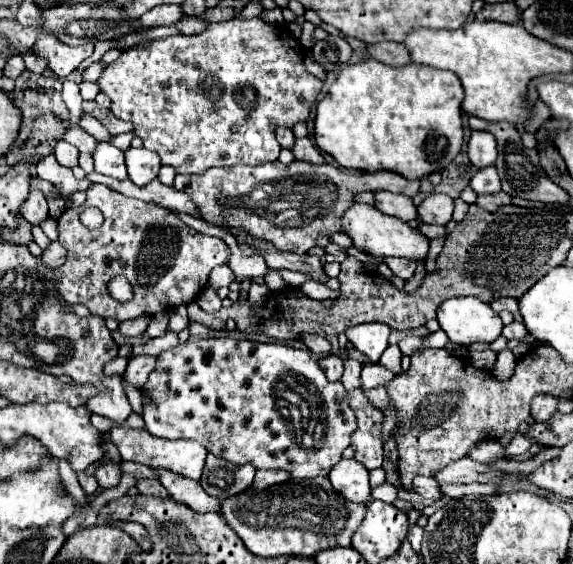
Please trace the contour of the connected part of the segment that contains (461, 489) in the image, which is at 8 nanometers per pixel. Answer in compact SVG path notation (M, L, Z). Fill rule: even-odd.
M440 484L442 494L453 499L468 495L494 495L496 494L496 488L498 488L498 484L454 484L454 486L442 486Z

